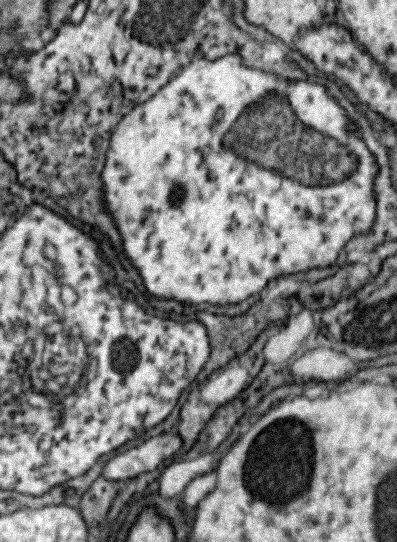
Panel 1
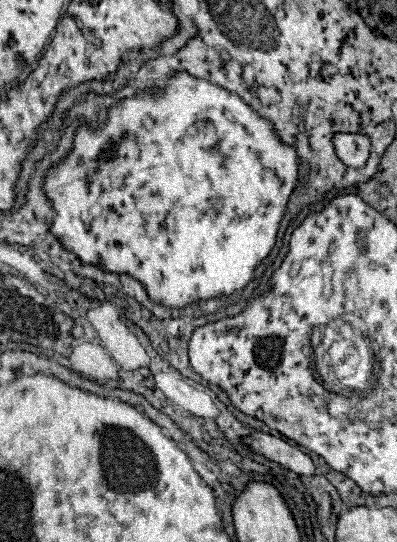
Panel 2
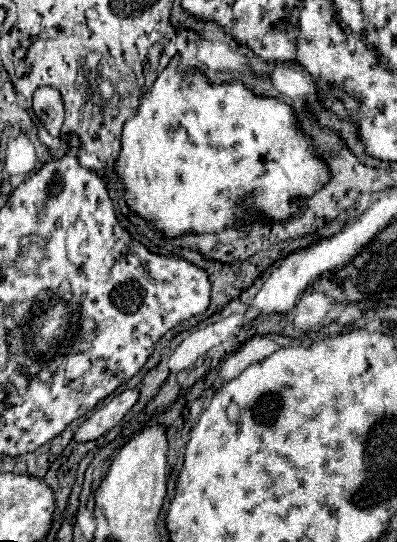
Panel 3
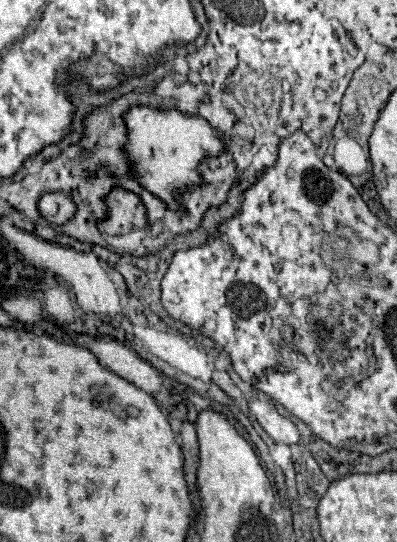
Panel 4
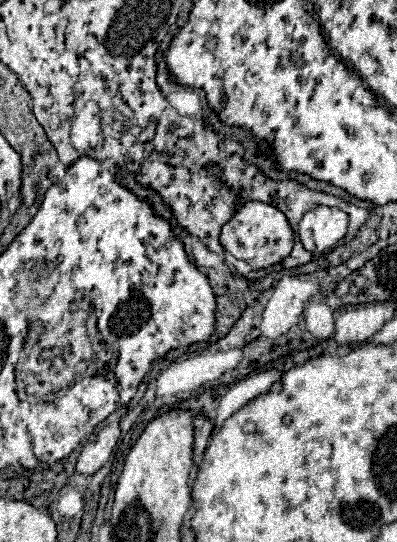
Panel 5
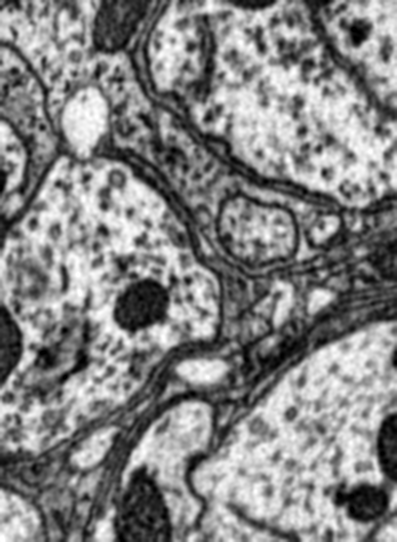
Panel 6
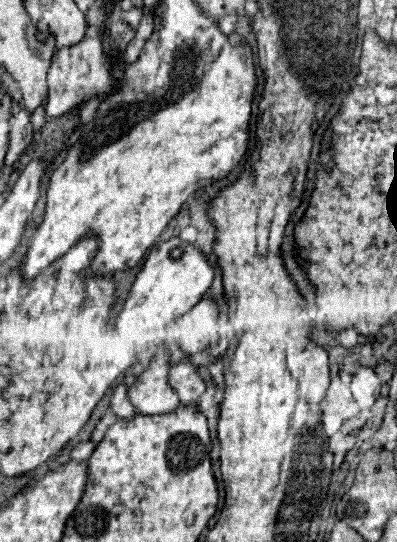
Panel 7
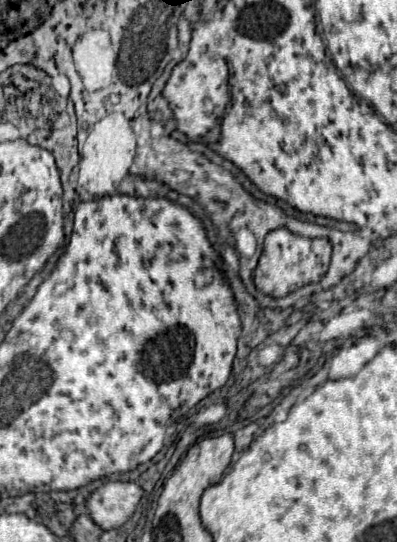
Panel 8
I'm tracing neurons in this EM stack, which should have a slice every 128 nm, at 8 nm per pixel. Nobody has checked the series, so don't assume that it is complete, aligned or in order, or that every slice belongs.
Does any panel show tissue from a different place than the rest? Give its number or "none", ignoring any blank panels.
7

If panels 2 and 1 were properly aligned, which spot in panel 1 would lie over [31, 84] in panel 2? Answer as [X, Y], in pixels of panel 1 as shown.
[367, 79]

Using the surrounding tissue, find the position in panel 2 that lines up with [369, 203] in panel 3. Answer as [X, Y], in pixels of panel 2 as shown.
[35, 250]

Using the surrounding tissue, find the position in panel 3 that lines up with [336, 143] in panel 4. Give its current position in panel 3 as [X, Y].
[36, 136]

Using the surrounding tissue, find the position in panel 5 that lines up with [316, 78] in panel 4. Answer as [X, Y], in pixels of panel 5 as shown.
[61, 109]

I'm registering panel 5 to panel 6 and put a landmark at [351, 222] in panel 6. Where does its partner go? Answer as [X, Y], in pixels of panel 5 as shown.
[351, 213]

